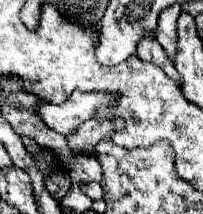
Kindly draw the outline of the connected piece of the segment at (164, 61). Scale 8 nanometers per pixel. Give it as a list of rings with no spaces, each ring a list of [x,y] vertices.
[[[145,34],[145,38],[141,38],[141,42],[137,44],[137,56],[141,60],[157,64],[171,80],[175,80],[175,82],[181,80],[181,76],[177,74],[171,58],[165,54],[165,50],[161,50],[161,44],[155,40],[153,34]]]

